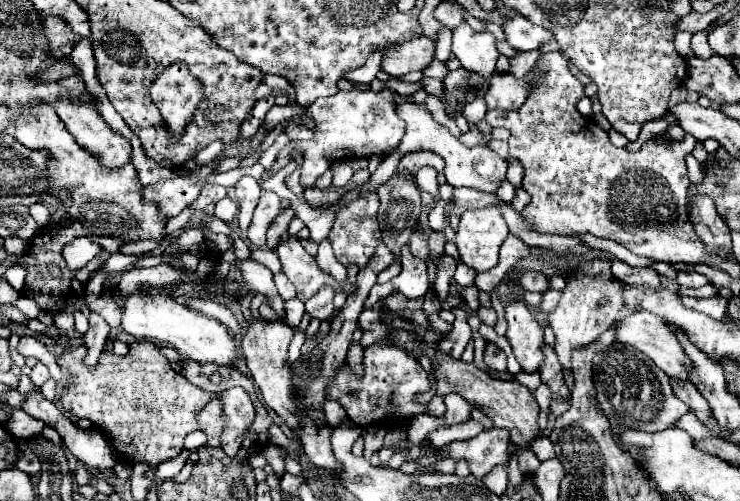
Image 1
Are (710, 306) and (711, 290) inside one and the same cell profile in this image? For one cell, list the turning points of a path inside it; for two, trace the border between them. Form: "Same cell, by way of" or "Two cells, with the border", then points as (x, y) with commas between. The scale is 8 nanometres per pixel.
Two cells, with the border (679, 295), (686, 295), (697, 299), (711, 298), (719, 295)

